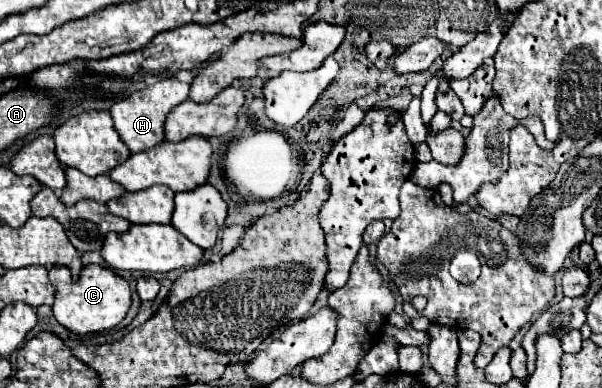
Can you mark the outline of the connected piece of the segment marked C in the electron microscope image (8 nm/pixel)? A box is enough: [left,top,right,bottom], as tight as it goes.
[49,264,131,334]

